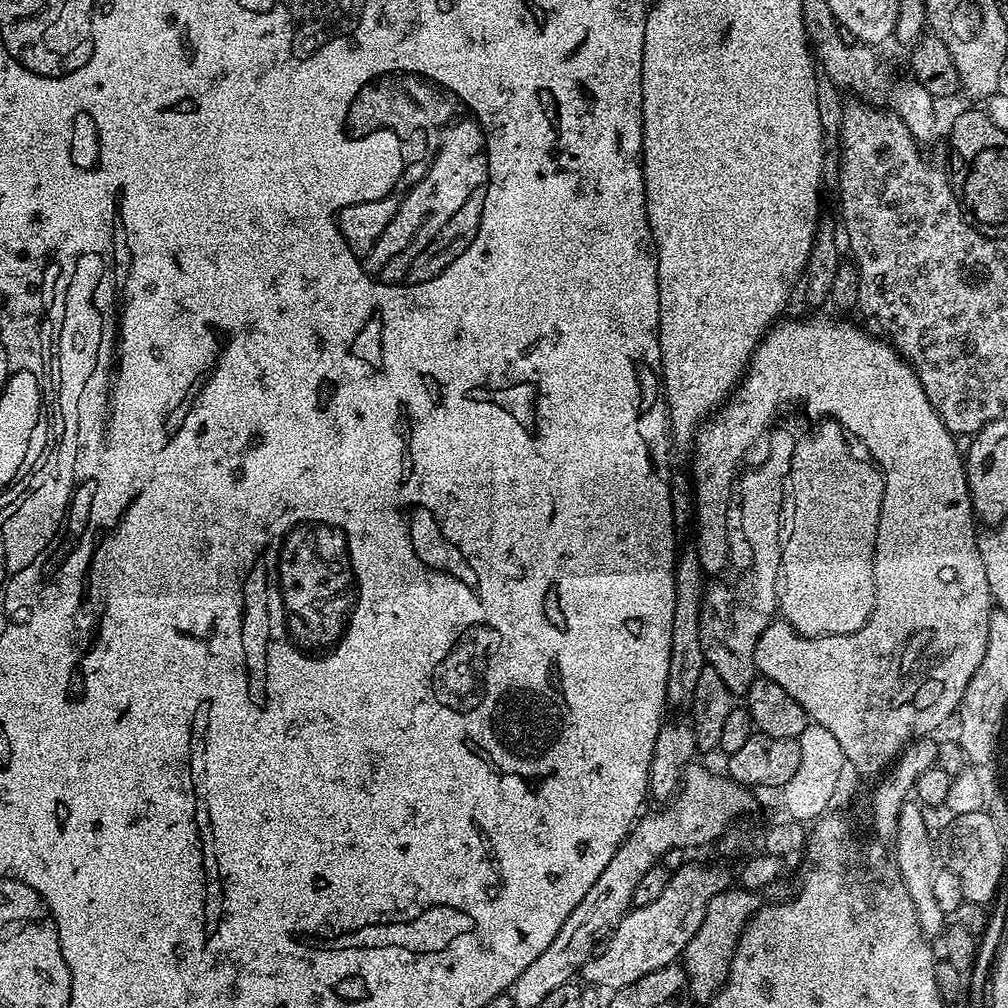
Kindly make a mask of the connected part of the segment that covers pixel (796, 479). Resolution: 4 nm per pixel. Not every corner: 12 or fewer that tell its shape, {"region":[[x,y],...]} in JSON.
{"region":[[824,418],[793,464],[784,610],[849,636],[876,597],[884,473]]}

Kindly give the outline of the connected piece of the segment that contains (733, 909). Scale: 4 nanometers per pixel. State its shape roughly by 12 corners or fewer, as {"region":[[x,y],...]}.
{"region":[[729,886],[710,898],[682,967],[693,997],[707,1002],[759,892]]}

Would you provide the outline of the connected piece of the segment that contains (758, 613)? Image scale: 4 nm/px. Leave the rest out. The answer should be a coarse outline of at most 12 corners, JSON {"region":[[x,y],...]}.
{"region":[[792,441],[744,483],[744,528],[756,544],[756,600],[710,586],[700,645],[736,698],[758,675],[754,650],[772,600],[781,476]]}

